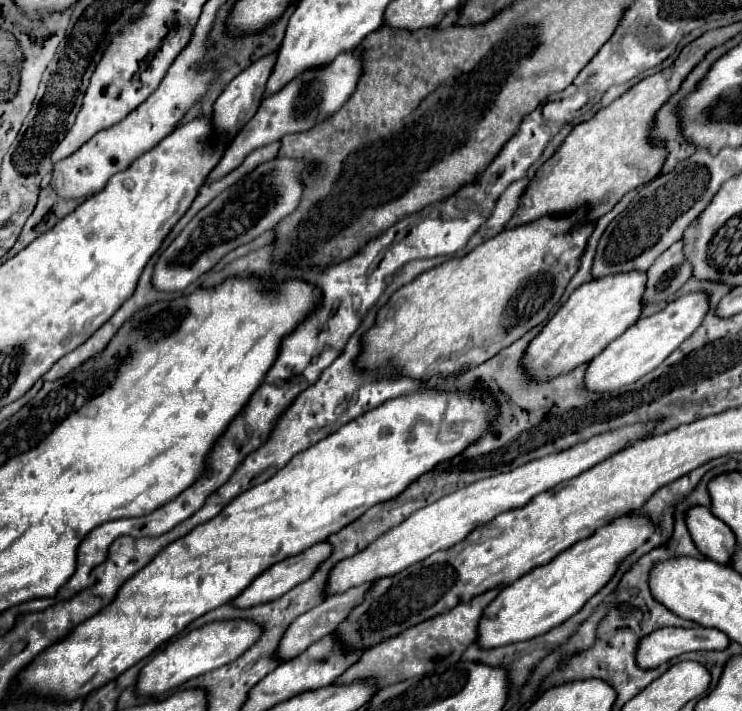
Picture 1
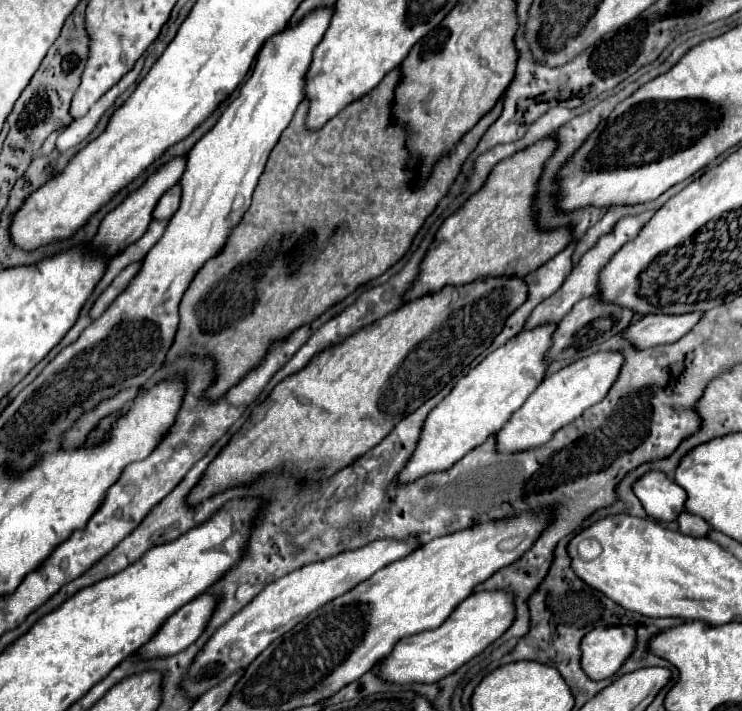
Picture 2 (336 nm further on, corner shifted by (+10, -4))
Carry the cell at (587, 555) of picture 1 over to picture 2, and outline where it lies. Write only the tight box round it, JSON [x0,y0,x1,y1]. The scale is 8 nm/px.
[382,589,516,683]

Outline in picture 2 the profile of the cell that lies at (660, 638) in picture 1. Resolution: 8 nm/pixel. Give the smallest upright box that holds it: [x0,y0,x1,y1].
[582,625,638,681]

